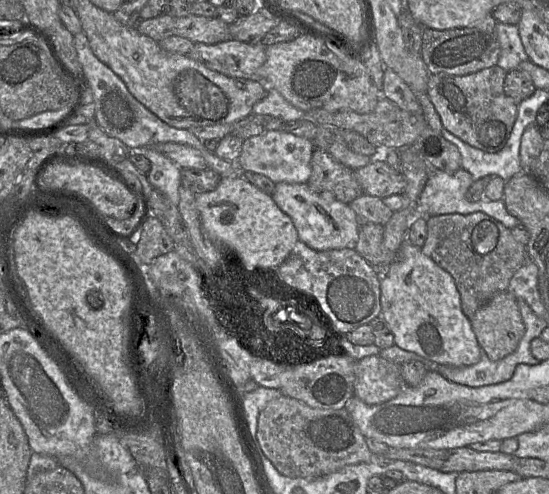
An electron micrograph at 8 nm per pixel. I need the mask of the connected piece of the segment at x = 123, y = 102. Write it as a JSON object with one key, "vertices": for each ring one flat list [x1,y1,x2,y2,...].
{"vertices":[[83,31,74,35,73,40,83,75,92,91,95,121,106,134,120,140,130,149,153,147,159,143,167,142,188,145,197,149,203,156,207,168,215,171,221,177,241,174,237,162,229,162,219,158,215,153,208,151,203,141,198,139,191,130,169,126,137,101,128,91,125,83,95,56]]}

